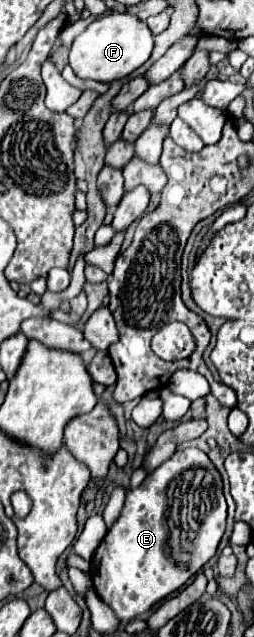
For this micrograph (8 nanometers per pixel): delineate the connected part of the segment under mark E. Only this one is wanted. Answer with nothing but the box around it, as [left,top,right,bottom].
[92,449,226,621]

